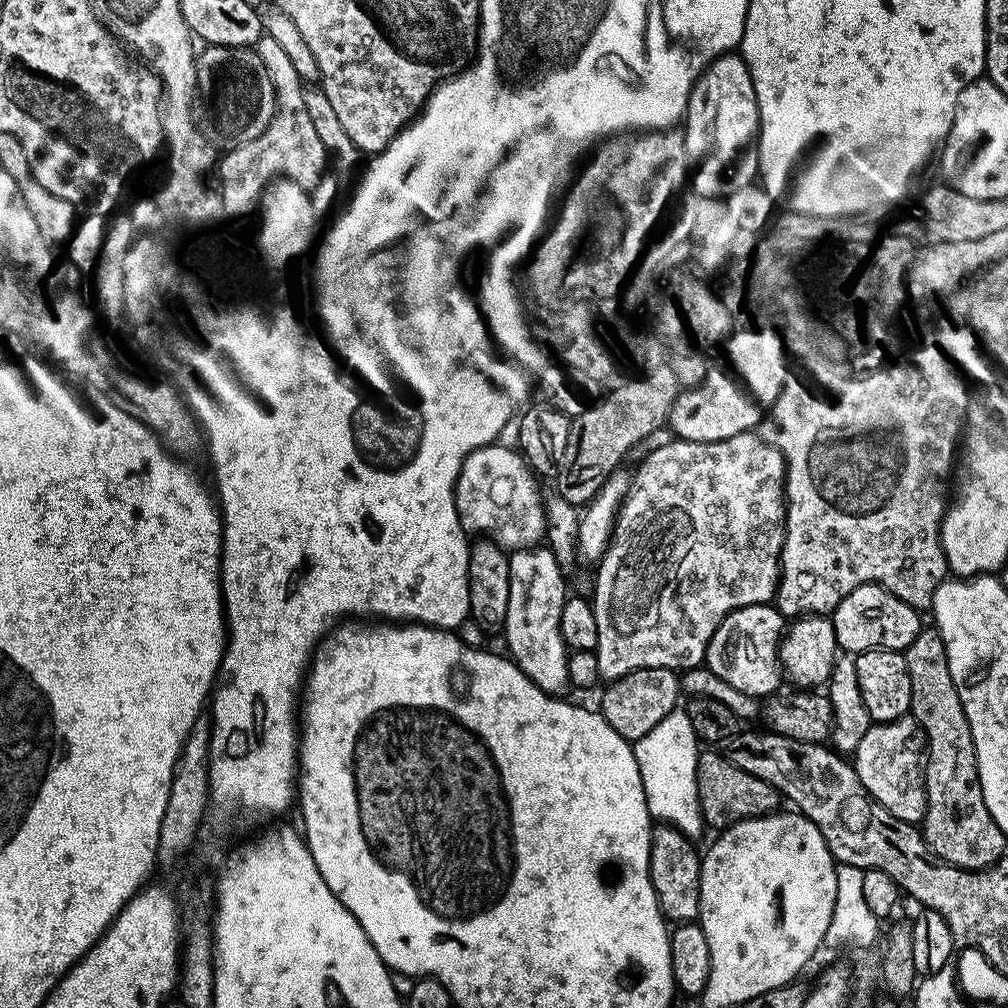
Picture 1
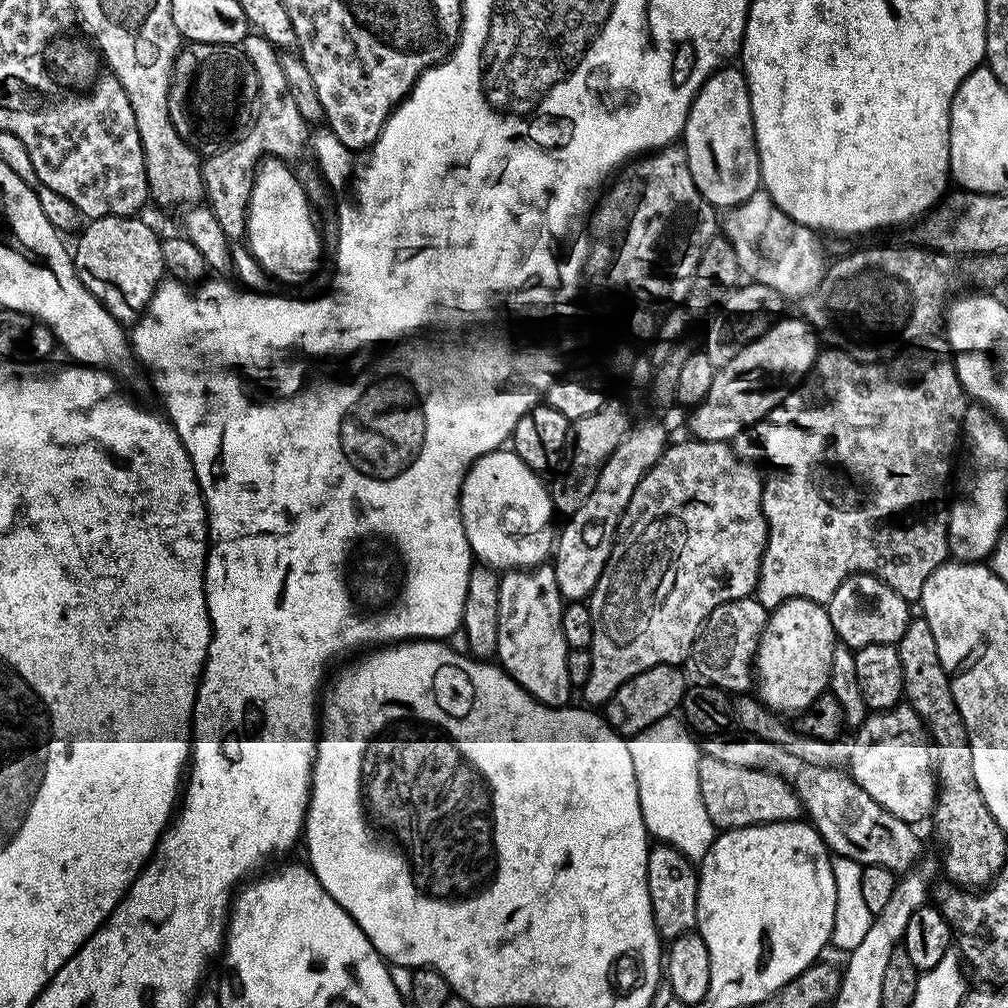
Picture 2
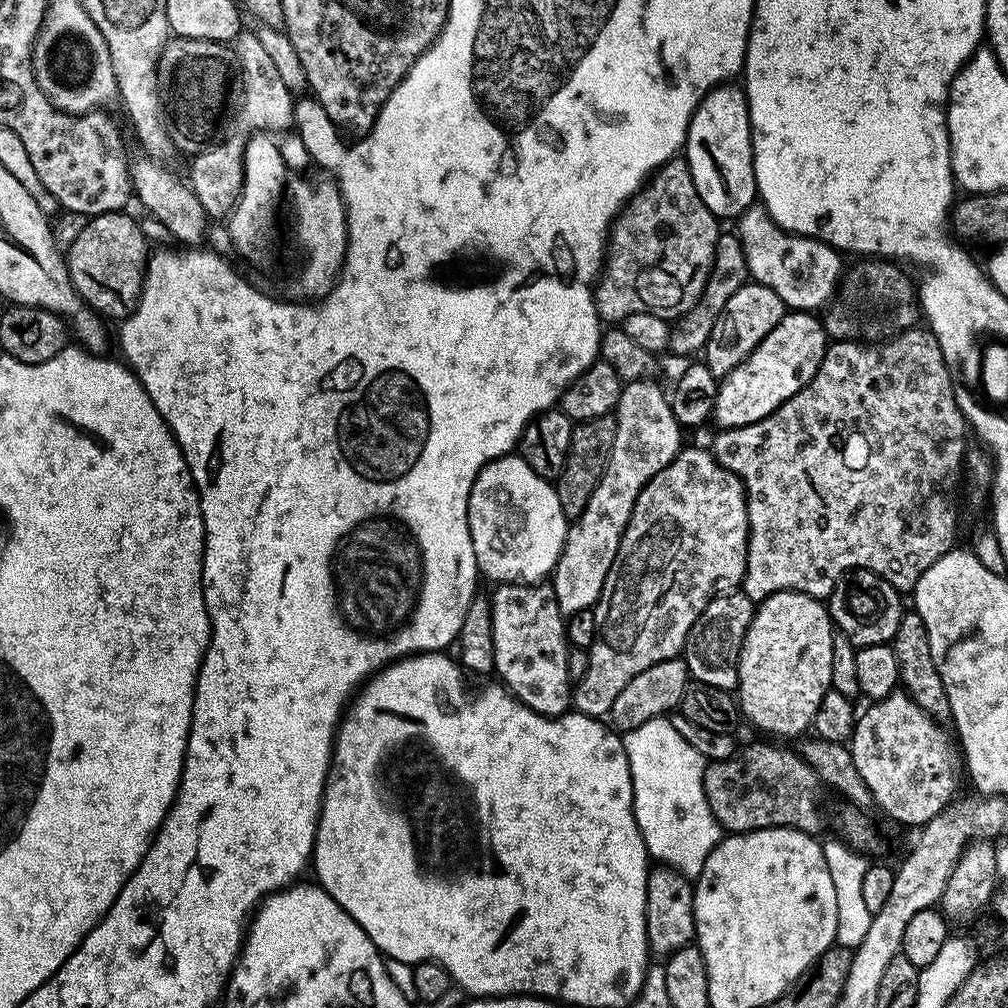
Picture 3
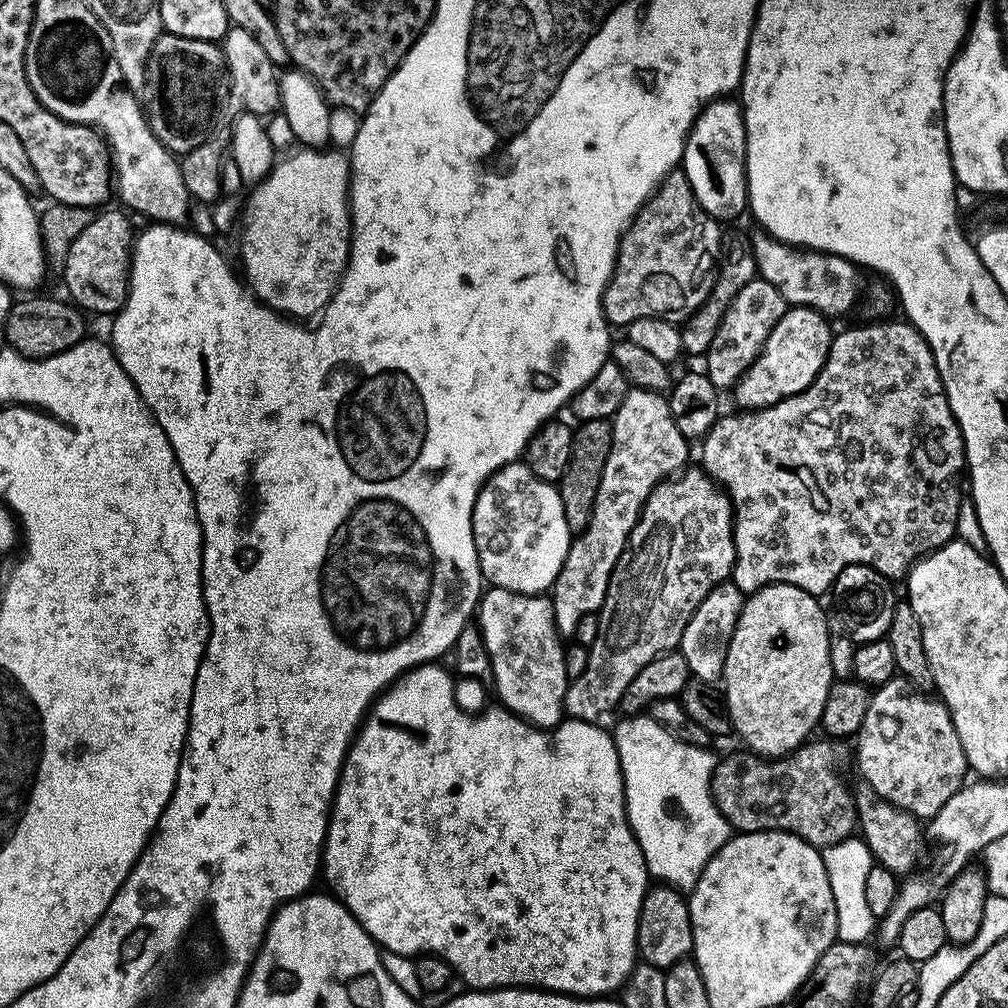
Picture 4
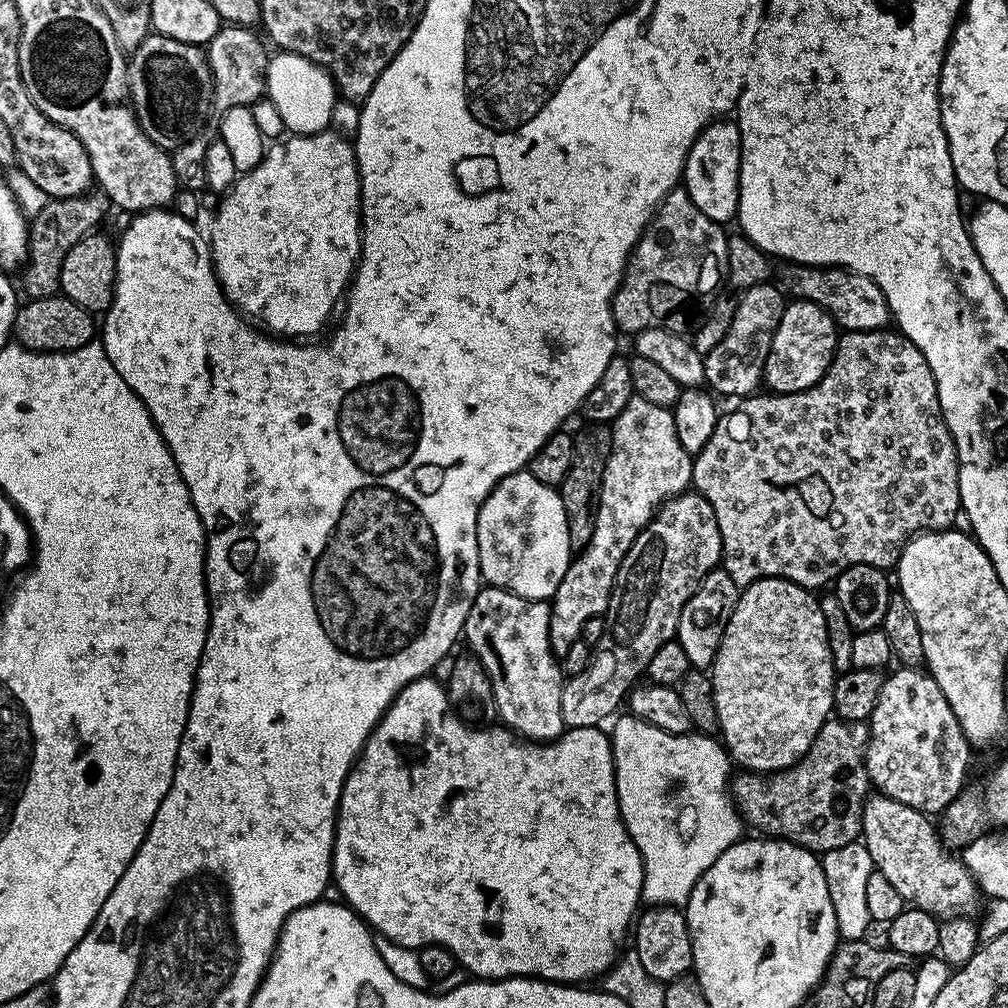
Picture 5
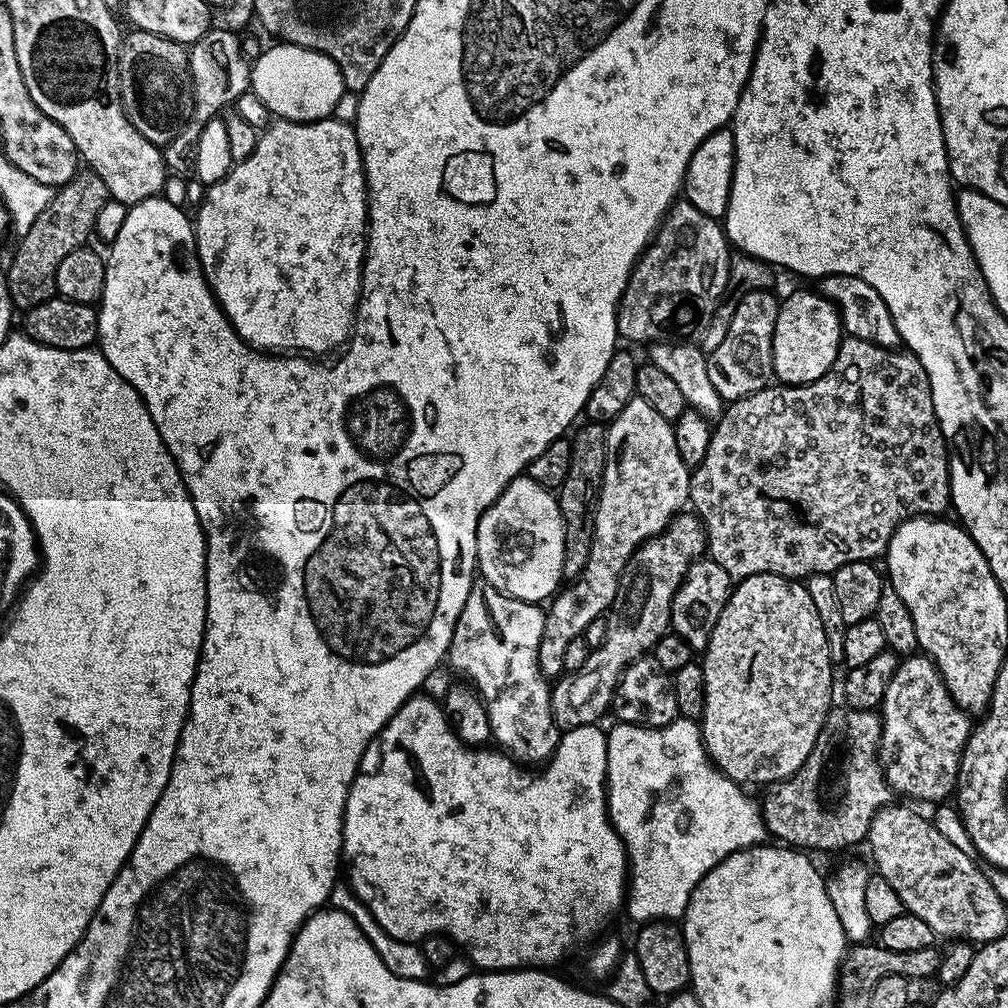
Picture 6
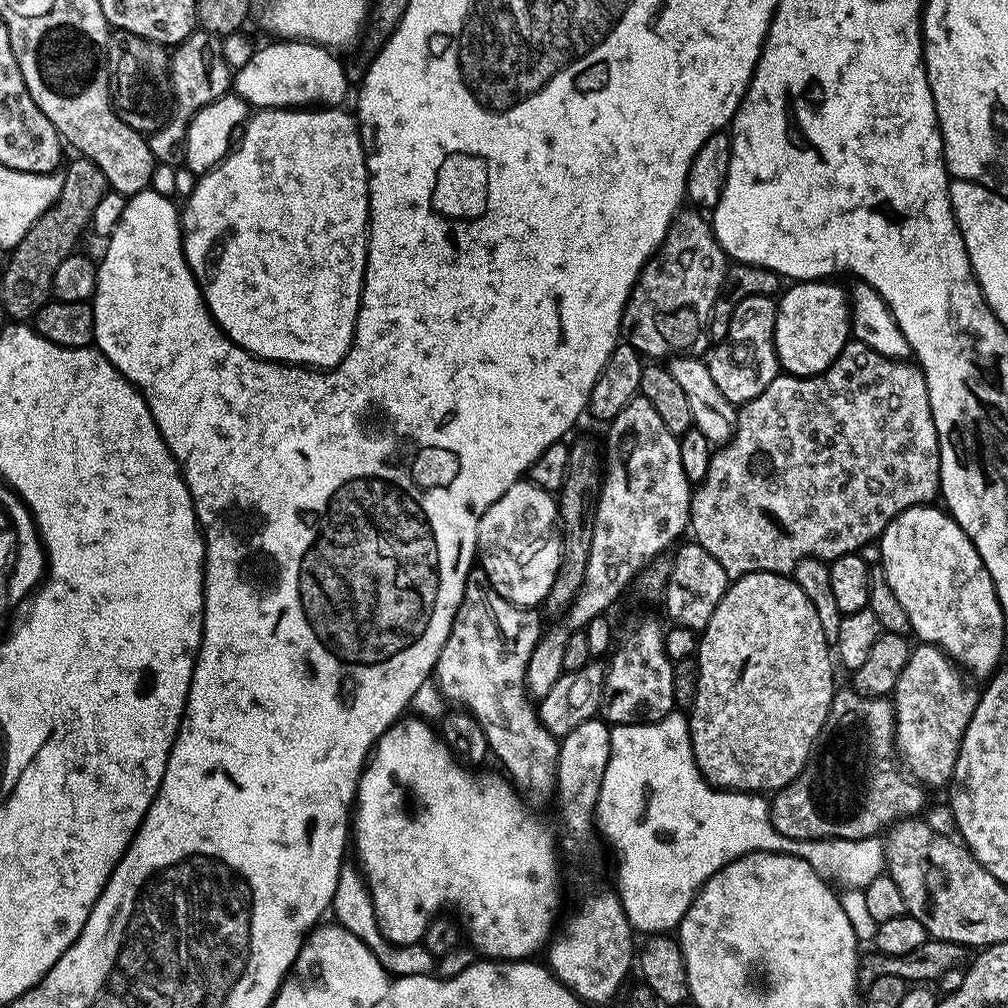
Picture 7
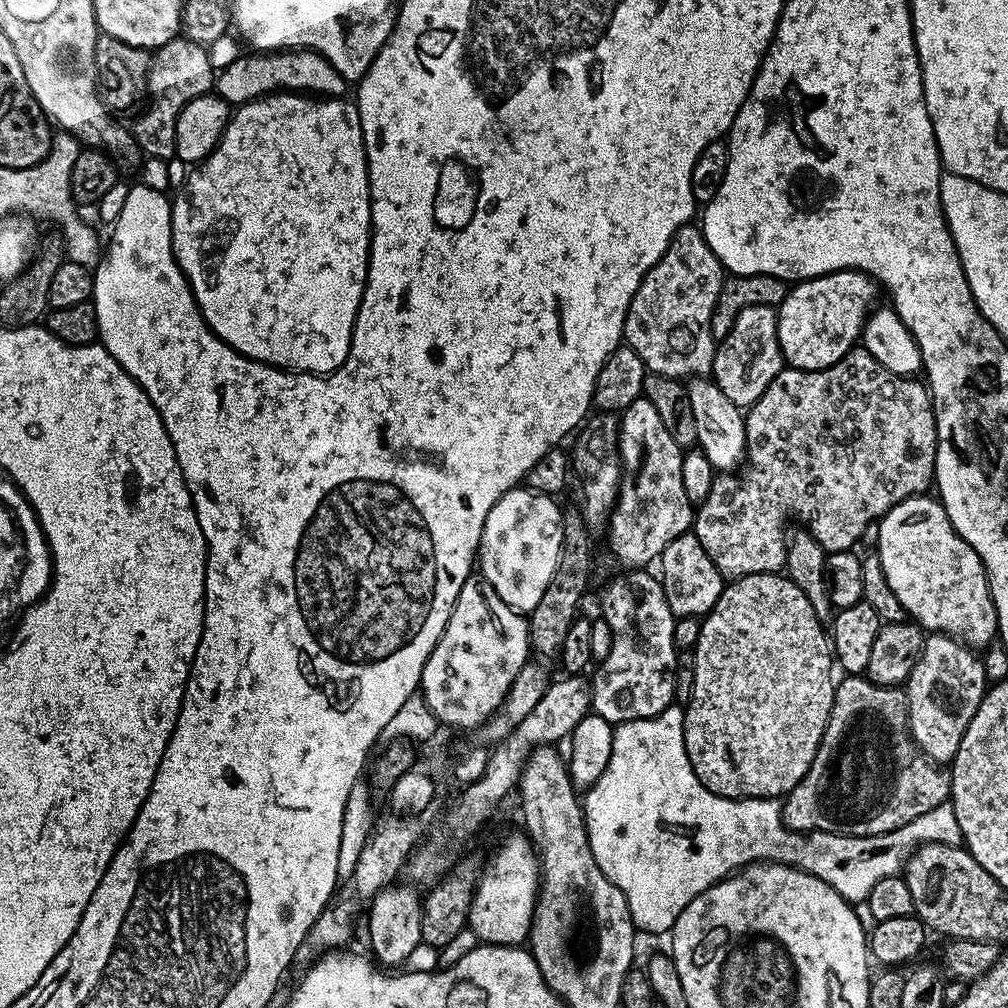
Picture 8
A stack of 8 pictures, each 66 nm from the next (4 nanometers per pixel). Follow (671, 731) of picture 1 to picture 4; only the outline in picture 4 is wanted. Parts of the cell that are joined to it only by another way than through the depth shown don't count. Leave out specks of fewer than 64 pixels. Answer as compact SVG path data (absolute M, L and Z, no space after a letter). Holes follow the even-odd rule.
M628 714L614 728L614 739L620 770L624 779L624 805L628 815L628 825L632 827L634 838L642 850L642 858L653 881L677 888L688 894L698 882L706 862L728 841L730 829L726 818L712 801L712 771L716 769L717 757L711 756L708 748L699 748L682 742L670 734L648 714Z

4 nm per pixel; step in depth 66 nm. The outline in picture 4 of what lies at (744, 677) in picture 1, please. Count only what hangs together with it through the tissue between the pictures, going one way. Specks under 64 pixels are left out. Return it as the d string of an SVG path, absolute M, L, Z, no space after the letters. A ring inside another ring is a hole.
M731 582L718 584L715 588L708 591L706 596L702 598L700 605L688 617L688 621L682 630L682 638L678 645L678 651L686 658L688 671L695 679L709 682L716 682L721 679L724 670L724 655L728 649L730 638L734 634L734 626L738 622L745 599L745 593L740 592L736 584Z

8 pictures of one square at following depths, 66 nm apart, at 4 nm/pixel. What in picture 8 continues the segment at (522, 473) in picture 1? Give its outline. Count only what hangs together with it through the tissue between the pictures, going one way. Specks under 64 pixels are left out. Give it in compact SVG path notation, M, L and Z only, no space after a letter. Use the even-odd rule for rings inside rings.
M517 486L508 492L486 514L486 522L482 526L480 546L478 549L478 572L486 577L490 586L498 590L498 598L506 602L517 612L527 614L538 606L546 586L554 578L554 570L560 561L560 547L564 537L564 521L562 508L556 505L557 501L551 496L540 496L537 492L528 491L527 487Z

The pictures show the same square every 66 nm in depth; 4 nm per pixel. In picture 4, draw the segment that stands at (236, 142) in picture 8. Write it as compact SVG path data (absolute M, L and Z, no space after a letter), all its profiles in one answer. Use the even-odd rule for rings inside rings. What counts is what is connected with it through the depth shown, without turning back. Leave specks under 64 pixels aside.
M304 146L299 150L301 152L296 152L297 150L289 151L283 157L285 160L282 160L282 158L277 159L267 176L249 191L252 193L248 196L248 205L242 208L244 225L240 228L240 260L244 263L242 276L246 281L247 287L261 304L289 318L304 318L300 316L312 315L315 317L317 314L323 313L324 309L328 306L329 300L332 299L332 295L336 293L340 278L344 275L344 267L348 265L348 255L352 249L352 210L350 207L352 165L349 157L345 153L343 156L340 152L324 152L328 150L320 146Z

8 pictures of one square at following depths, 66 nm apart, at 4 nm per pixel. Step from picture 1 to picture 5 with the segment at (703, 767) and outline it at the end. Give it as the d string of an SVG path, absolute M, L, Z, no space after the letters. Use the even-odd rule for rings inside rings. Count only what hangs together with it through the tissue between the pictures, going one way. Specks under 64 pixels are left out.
M829 718L822 726L820 733L814 738L814 742L810 746L810 750L801 758L792 768L784 768L780 772L750 772L740 770L731 777L730 795L736 810L740 814L741 821L745 825L748 824L752 828L757 828L757 833L763 834L768 838L779 838L781 840L789 840L791 844L797 844L803 848L808 848L811 852L823 854L830 850L838 850L838 846L846 846L847 844L855 844L861 839L862 833L862 814L864 813L864 802L870 795L870 781L868 779L868 771L864 765L864 751L868 748L868 725L862 720L841 720L839 718Z

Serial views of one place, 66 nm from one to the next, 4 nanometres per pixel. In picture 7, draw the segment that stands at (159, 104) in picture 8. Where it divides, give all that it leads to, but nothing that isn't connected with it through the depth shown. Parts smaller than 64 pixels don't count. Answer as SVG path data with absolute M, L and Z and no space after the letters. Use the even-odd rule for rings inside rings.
M197 30L187 36L182 44L177 44L171 49L166 80L170 88L172 84L172 100L176 103L176 109L165 124L163 121L162 126L157 127L156 131L147 137L156 162L175 165L192 116L200 108L230 92L234 76L230 68L228 72L228 64L224 61L224 48L220 44L223 44L221 37L215 32Z

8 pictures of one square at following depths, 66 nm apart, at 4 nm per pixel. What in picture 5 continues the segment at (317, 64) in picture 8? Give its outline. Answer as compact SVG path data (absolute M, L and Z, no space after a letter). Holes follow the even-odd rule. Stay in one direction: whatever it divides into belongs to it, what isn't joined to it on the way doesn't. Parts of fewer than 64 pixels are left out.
M277 51L269 59L264 83L267 99L278 108L285 129L291 135L312 136L316 132L325 131L331 125L328 123L336 112L336 100L338 101L336 83L326 69L315 64L308 55Z

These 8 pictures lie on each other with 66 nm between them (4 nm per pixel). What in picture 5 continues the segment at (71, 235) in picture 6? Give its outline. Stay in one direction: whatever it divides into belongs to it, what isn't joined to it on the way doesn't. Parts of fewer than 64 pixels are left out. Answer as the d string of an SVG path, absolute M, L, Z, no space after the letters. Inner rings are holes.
M89 190L82 196L67 196L61 200L55 198L49 199L46 206L42 206L42 210L34 217L31 217L30 223L28 225L28 259L24 261L22 265L22 273L24 272L24 288L22 284L22 292L28 300L37 300L38 298L50 298L51 296L57 295L60 292L60 275L62 274L62 262L66 262L66 254L70 254L70 250L74 250L74 246L78 246L78 242L82 242L82 238L93 235L97 231L96 228L104 220L104 215L110 211L110 203L108 196L101 190Z

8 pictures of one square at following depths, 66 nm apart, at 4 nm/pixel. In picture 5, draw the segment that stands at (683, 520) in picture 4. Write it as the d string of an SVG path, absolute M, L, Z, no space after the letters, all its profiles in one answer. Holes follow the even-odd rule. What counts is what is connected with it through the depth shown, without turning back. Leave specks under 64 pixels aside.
M689 490L680 493L679 496L672 497L671 500L664 501L660 509L652 516L649 524L641 530L638 538L634 538L634 542L630 546L630 550L626 550L626 558L622 558L622 562L618 566L618 574L616 581L612 587L612 593L608 599L608 608L604 611L604 633L602 638L592 648L592 660L588 663L588 669L580 676L570 676L565 679L564 689L562 690L562 718L564 719L565 729L570 728L594 728L603 725L603 720L615 710L616 707L625 703L626 697L630 689L645 675L650 658L659 648L664 645L667 640L673 639L676 634L676 623L682 614L682 606L686 606L689 598L696 593L696 588L700 581L703 580L707 572L713 571L721 563L722 560L722 538L718 530L718 522L714 518L714 510L710 506L710 502L706 502L706 498L702 498L699 492Z

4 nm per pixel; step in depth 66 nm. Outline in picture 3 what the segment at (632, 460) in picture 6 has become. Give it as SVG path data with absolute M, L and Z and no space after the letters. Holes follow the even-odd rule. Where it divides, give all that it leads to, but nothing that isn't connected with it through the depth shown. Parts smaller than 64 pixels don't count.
M649 378L630 382L620 390L620 401L615 410L616 437L614 446L608 455L608 465L598 482L598 486L590 494L590 502L586 502L586 510L569 527L564 539L564 549L558 558L556 568L550 577L554 594L558 598L558 606L565 617L581 612L595 605L602 594L602 586L606 582L606 574L610 574L610 566L618 554L618 546L622 542L622 534L630 522L630 514L634 510L634 502L638 502L638 494L642 494L642 486L658 474L673 458L682 451L680 423L674 418L669 397L655 384L655 379Z

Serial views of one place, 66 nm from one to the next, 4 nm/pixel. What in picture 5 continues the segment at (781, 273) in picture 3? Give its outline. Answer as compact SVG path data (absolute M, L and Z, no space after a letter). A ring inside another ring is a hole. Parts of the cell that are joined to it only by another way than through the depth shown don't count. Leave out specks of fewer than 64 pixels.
M788 266L785 267L784 280L788 283L787 291L793 297L809 300L818 306L822 306L822 310L826 310L832 315L836 322L837 329L844 332L878 332L887 329L890 324L890 313L888 311L888 303L882 294L882 290L873 280L866 278L857 272L849 272L847 268L809 268L807 266Z

